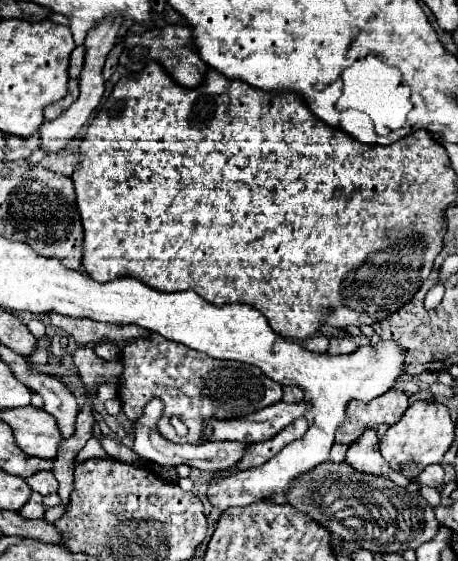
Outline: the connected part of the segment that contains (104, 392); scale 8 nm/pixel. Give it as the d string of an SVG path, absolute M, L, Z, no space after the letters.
M103 383L103 385L99 387L99 391L97 391L97 399L99 399L101 403L105 403L105 401L111 399L111 397L117 397L117 383Z

